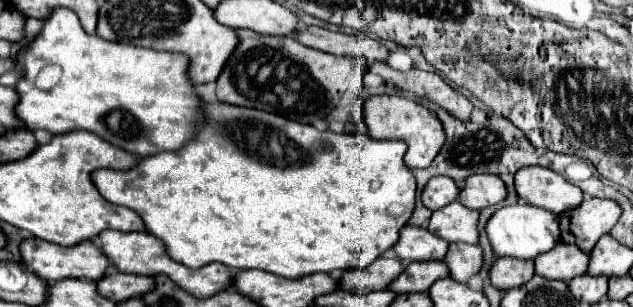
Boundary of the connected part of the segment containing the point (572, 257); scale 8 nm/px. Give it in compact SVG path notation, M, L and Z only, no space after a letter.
M560 244L554 250L540 254L536 260L536 274L548 280L572 280L586 274L588 254L582 252L576 244Z

